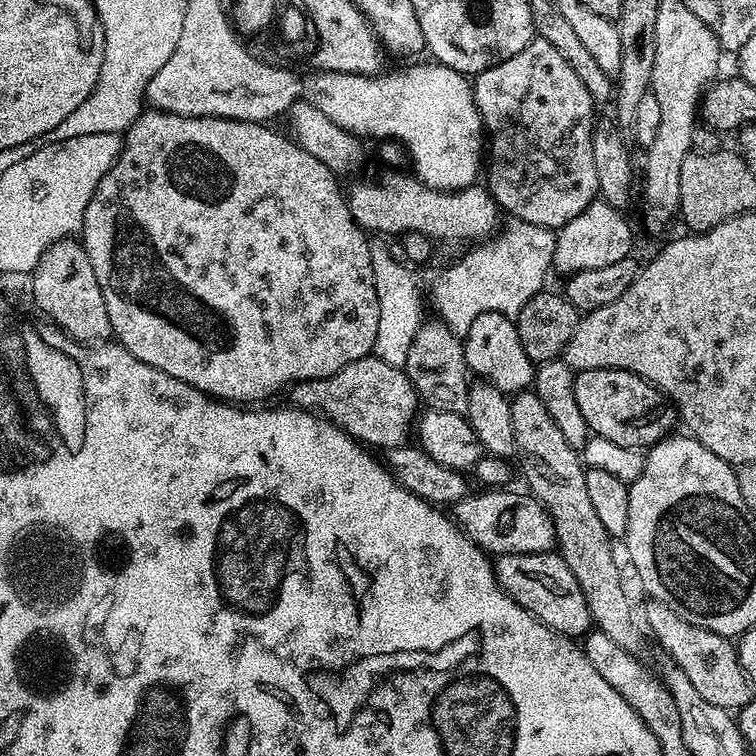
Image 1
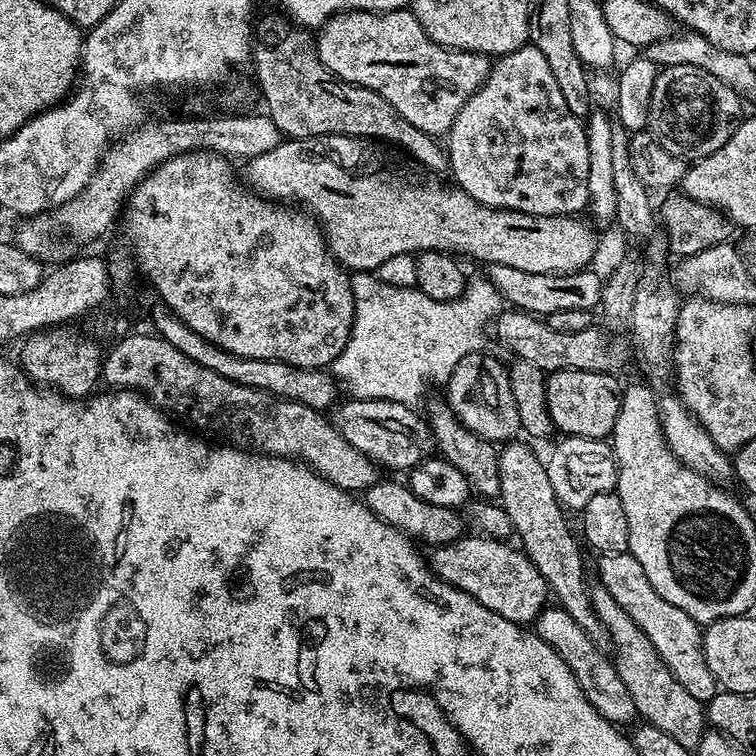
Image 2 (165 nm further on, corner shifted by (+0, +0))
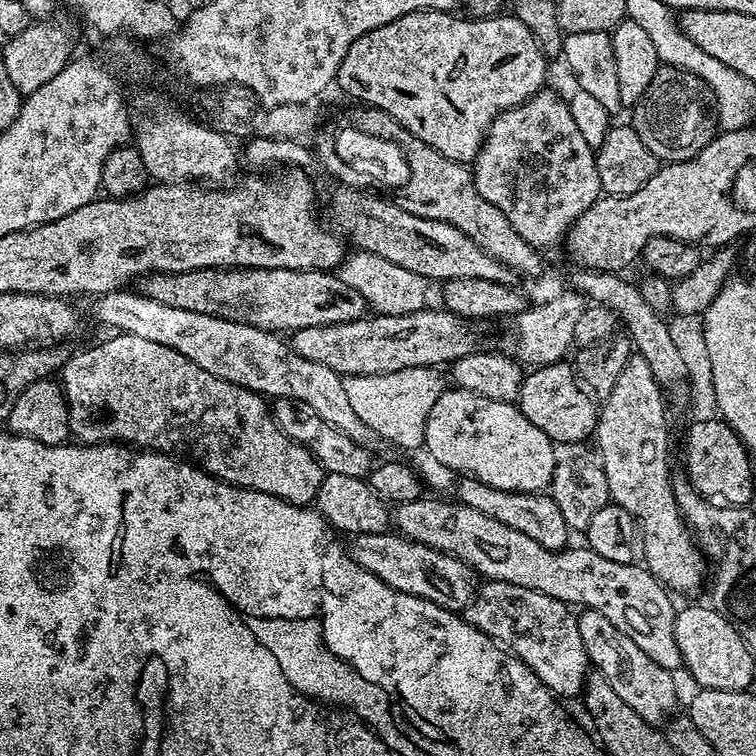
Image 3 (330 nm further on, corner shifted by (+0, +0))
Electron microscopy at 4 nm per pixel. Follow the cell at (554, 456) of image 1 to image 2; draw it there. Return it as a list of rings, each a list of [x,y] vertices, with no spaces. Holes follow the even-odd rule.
[[[593,587],[591,594],[594,610],[604,623],[607,639],[610,644],[612,640],[612,648],[616,651],[616,673],[618,678],[626,683],[626,688],[634,700],[637,715],[645,723],[652,724],[664,734],[670,735],[680,746],[686,746],[690,750],[697,749],[706,731],[706,712],[703,703],[679,685],[677,679],[670,674],[666,662],[662,662],[658,650],[654,650],[650,638],[642,634],[634,620],[614,602],[614,598],[610,598],[605,588]]]

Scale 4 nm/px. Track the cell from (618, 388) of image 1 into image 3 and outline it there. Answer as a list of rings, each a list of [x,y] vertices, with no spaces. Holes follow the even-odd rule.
[[[568,362],[533,367],[522,382],[518,407],[520,412],[526,414],[526,418],[534,422],[534,426],[538,426],[538,430],[542,430],[542,434],[546,434],[546,438],[550,438],[557,446],[580,444],[596,431],[597,401],[581,384],[575,367]]]

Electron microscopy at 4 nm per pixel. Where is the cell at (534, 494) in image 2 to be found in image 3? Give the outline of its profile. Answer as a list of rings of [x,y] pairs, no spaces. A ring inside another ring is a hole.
[[[593,608],[583,609],[576,621],[591,667],[610,682],[614,694],[618,694],[618,698],[622,698],[622,702],[632,707],[646,723],[663,725],[676,712],[676,680],[672,677],[675,675],[669,669],[658,666],[658,662],[649,658],[639,646],[634,646],[634,642],[630,642],[618,626],[610,626],[610,618],[598,614]]]

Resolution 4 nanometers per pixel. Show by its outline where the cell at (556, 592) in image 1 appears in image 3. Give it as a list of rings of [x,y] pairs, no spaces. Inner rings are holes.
[[[395,531],[353,536],[350,540],[350,551],[358,566],[382,578],[386,586],[402,590],[402,594],[426,598],[451,612],[463,613],[476,596],[478,577],[469,564],[450,554],[409,540],[407,536],[399,535]]]

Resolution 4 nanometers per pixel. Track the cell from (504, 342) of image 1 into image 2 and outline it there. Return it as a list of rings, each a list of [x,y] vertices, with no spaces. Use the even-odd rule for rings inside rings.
[[[481,350],[466,354],[450,374],[446,385],[446,399],[449,408],[474,434],[483,440],[508,442],[512,435],[520,432],[518,406],[514,406],[514,394],[510,394],[510,378],[505,361],[495,360]]]

